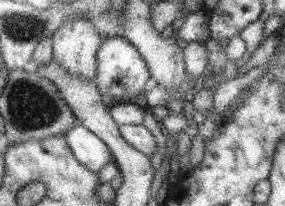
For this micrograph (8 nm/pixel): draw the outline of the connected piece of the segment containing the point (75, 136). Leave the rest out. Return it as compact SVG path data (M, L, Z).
M79 123L65 132L65 141L73 157L89 171L95 172L97 177L100 169L112 161L111 153L103 141Z

